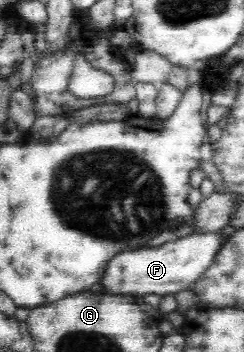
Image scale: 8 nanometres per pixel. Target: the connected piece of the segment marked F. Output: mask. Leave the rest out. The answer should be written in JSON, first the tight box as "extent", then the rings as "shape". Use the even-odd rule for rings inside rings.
{"extent":[95,231,227,295],"shape":[[[221,231],[192,232],[157,247],[144,246],[142,249],[124,252],[108,262],[104,277],[95,288],[106,288],[104,293],[113,295],[175,295],[177,292],[192,288],[213,264],[216,254],[227,239]]]}

